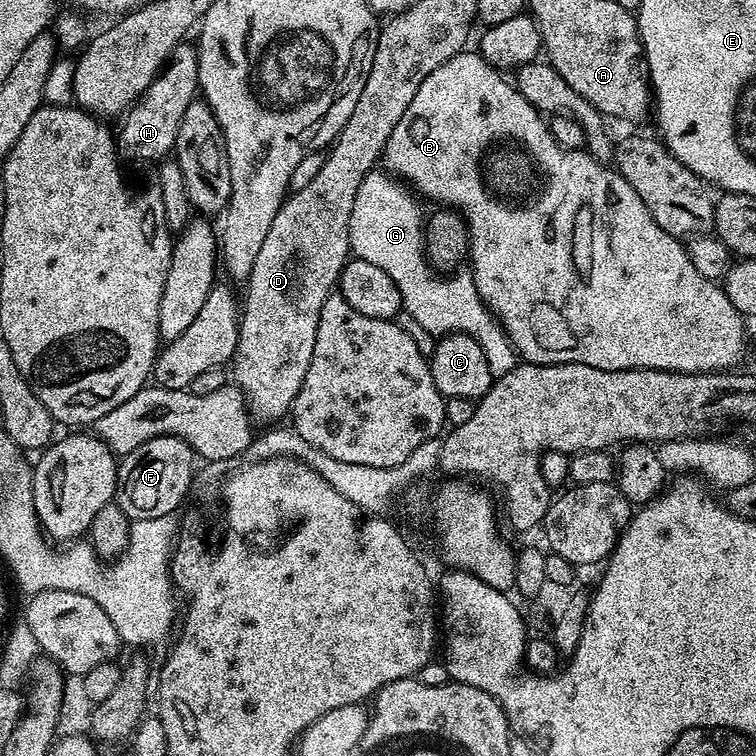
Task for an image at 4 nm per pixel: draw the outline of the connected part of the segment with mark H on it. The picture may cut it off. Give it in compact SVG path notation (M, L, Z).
M185 42L173 50L155 82L128 109L123 117L124 129L118 132L119 147L125 153L128 151L136 160L159 162L171 157L176 146L182 114L186 114L186 106L190 106L190 102L197 99L199 92L198 48L195 43Z

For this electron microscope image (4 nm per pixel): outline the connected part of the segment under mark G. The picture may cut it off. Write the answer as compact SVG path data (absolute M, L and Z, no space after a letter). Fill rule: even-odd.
M384 170L368 172L362 178L362 186L358 186L358 194L354 194L354 208L350 210L351 255L380 266L394 280L403 304L395 322L414 338L424 356L431 357L436 338L464 332L482 346L493 377L506 374L516 367L518 357L508 342L508 335L482 302L471 271L438 274L424 256L426 212L420 209L419 203L417 193L407 183Z

